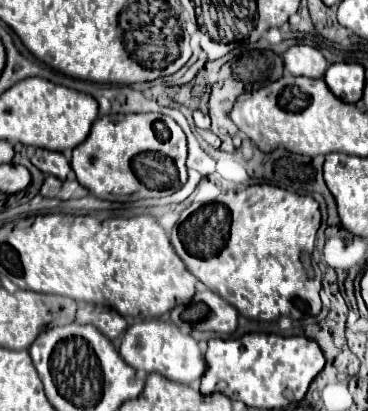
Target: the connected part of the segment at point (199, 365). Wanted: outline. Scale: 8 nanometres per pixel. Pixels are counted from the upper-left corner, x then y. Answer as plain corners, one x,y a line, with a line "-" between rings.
144,320
140,324
132,324
122,336
120,356
136,370
158,372
168,380
180,384
190,384
198,380
206,370
206,360
198,348
198,342
190,334
180,332
172,322
162,320

